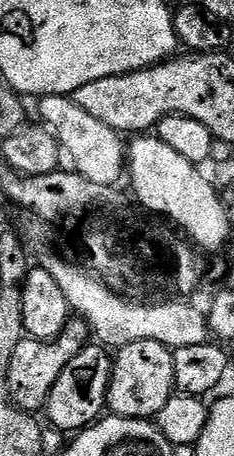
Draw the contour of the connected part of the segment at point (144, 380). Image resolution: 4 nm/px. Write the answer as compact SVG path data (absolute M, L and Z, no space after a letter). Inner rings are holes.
M129 342L129 346L114 353L111 381L107 391L107 408L112 416L151 420L158 417L161 406L169 402L176 391L172 349L161 342Z

